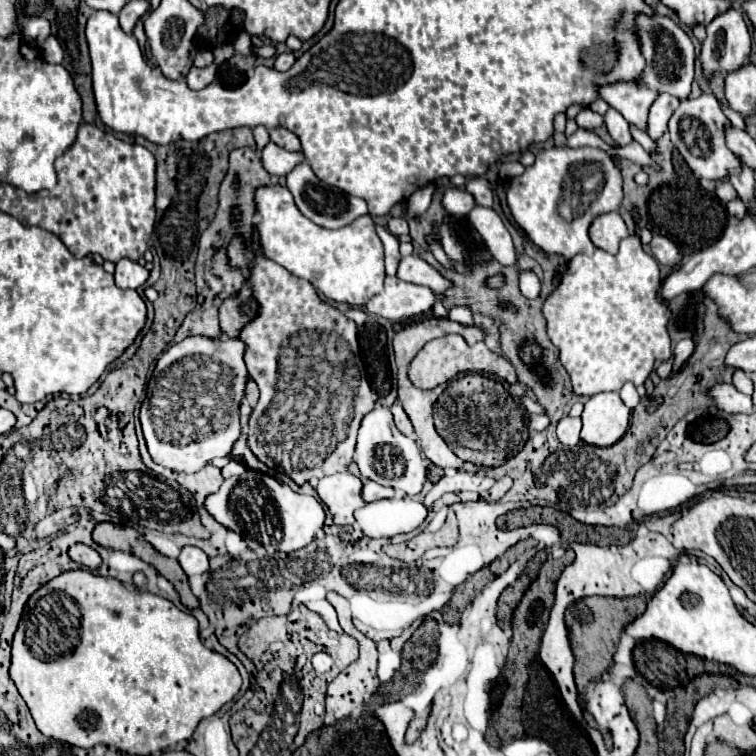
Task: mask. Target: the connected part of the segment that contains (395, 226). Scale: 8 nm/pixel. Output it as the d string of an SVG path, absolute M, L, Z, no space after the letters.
M389 218L389 224L387 224L387 226L389 226L389 232L391 232L393 236L403 236L403 234L409 232L405 218Z

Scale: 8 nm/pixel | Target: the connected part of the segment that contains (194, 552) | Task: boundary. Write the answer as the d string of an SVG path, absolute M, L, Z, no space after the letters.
M185 546L177 558L177 562L181 564L181 568L185 570L187 576L193 574L203 574L209 568L209 558L203 550L195 548L195 546Z

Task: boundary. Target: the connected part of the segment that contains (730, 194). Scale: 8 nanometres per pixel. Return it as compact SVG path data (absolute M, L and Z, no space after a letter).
M727 180L717 182L717 190L715 190L715 194L721 198L721 202L731 202L731 200L735 200L735 198L737 198L735 188L733 188Z

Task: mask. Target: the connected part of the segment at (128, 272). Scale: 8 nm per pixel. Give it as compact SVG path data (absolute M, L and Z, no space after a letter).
M123 258L115 264L115 284L119 288L133 288L135 290L135 288L143 286L147 276L149 276L149 270L133 260Z

